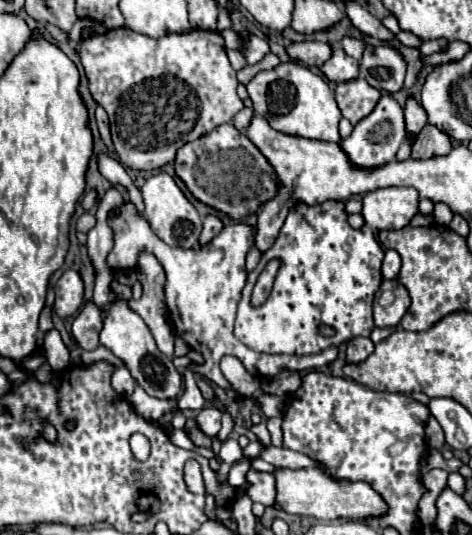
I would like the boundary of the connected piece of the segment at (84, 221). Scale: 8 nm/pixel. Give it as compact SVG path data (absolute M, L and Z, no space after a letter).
M84 212L84 214L78 218L78 222L76 222L76 230L78 230L78 232L88 232L88 230L92 230L94 224L96 224L96 216L94 216L92 212Z

